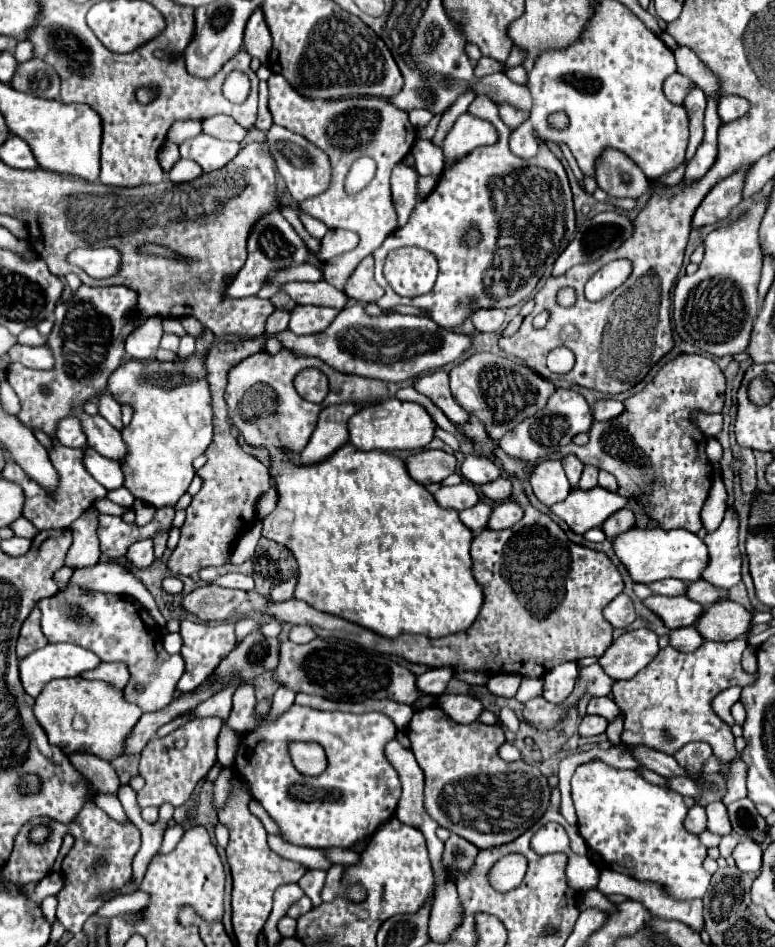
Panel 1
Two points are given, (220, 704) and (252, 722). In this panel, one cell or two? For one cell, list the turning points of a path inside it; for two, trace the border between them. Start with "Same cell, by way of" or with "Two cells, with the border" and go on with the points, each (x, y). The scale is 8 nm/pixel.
Two cells, with the border (225, 723), (227, 722), (227, 719), (230, 715), (230, 710), (232, 709), (233, 693), (236, 691), (236, 688), (240, 684)

